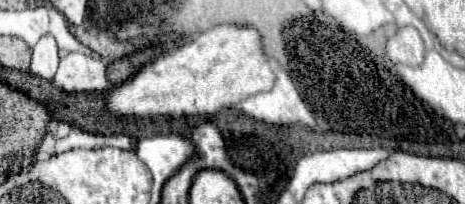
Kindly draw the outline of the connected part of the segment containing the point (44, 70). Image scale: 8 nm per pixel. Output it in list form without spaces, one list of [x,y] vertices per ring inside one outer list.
[[[43,35],[39,43],[33,47],[33,61],[31,61],[31,73],[43,79],[53,79],[59,67],[59,47],[53,35]]]

